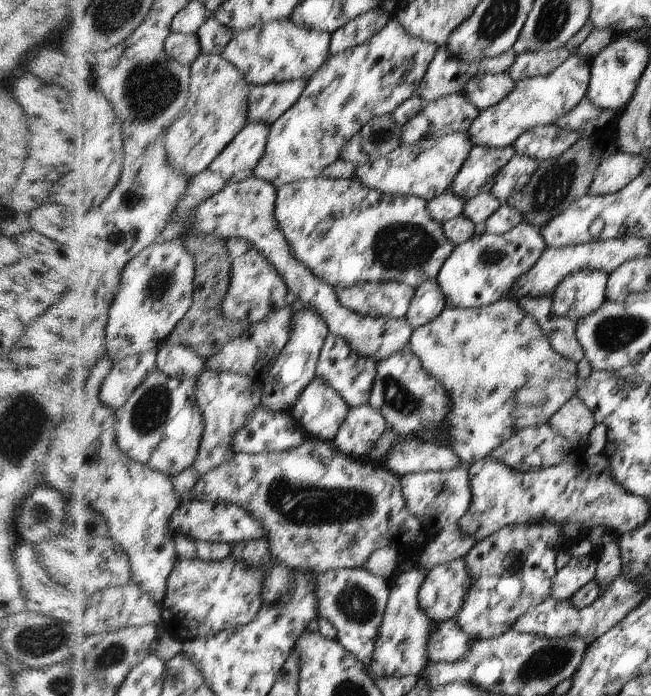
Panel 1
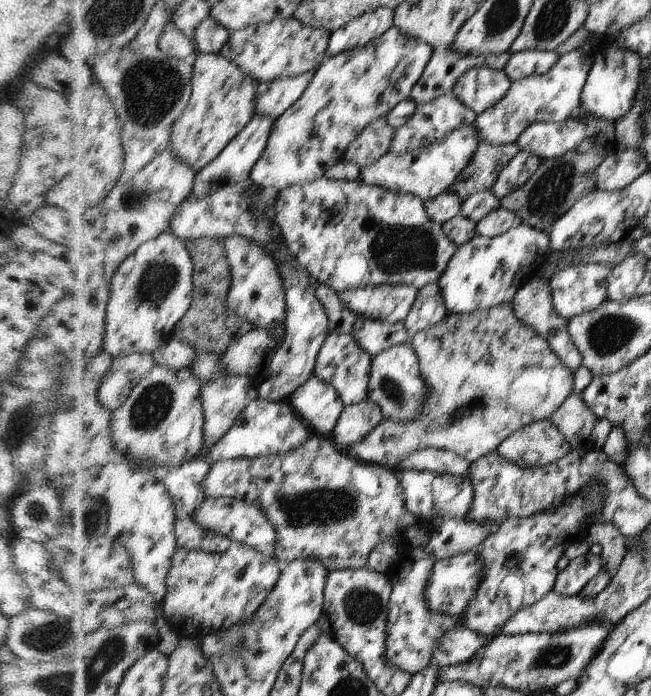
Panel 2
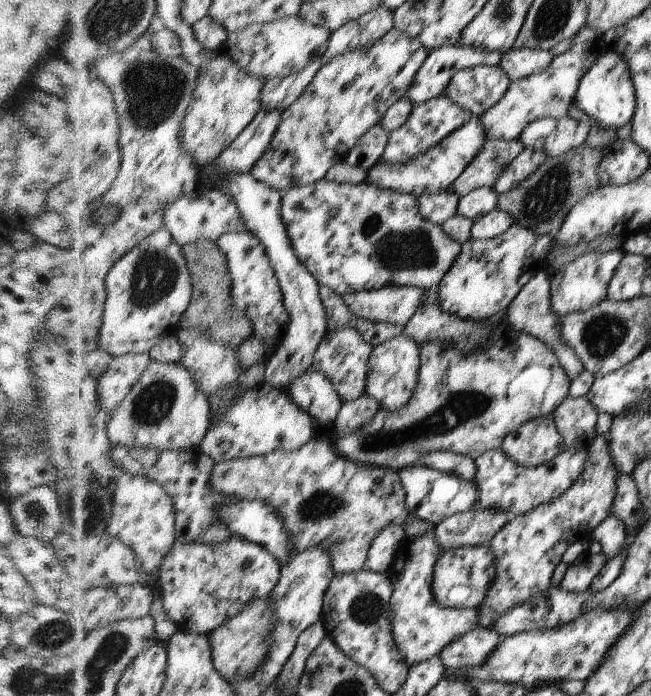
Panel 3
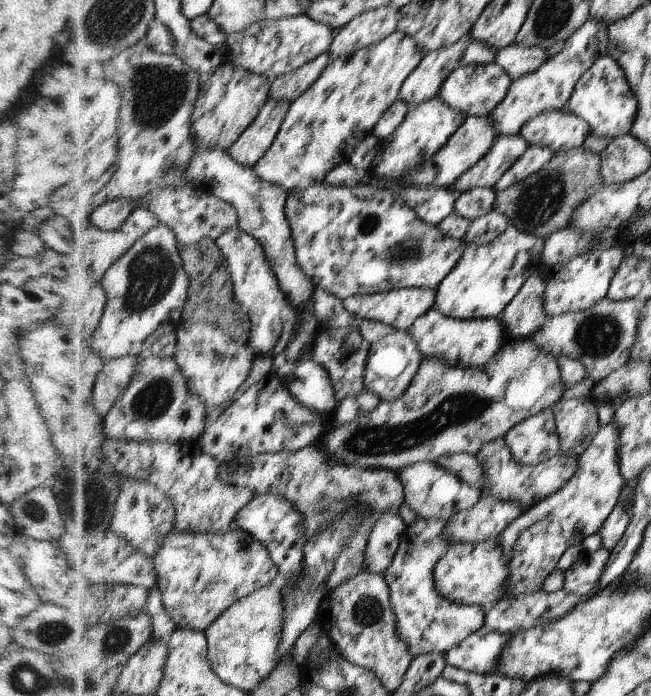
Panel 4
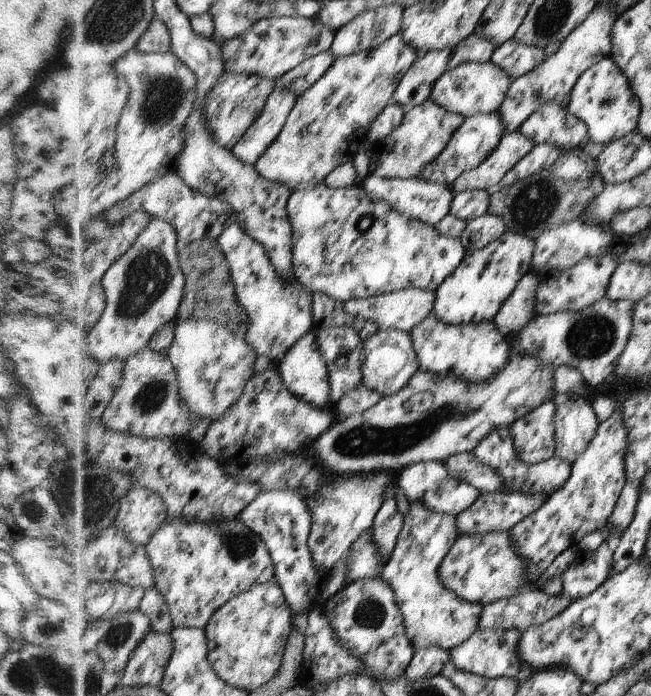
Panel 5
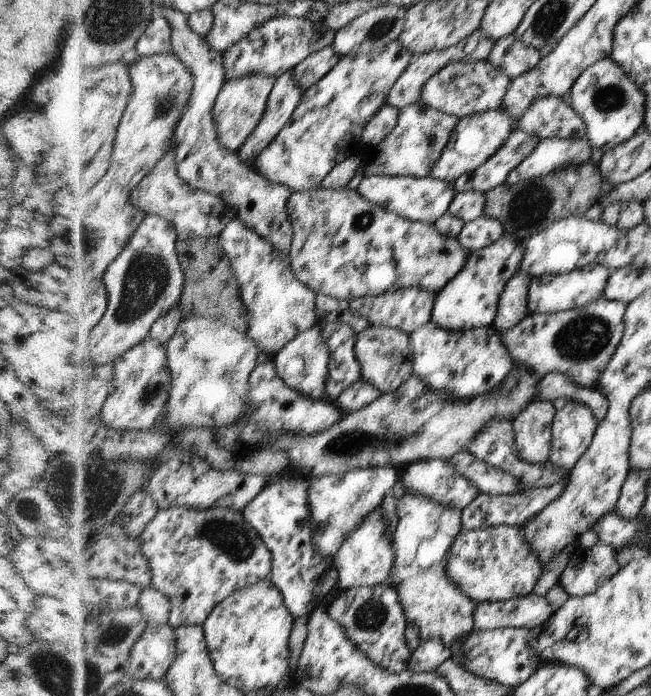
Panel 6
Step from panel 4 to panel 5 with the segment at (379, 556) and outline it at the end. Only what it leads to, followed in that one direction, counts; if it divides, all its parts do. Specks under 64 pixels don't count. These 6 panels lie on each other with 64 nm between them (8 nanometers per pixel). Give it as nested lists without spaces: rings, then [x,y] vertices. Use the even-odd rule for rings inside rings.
[[[388,497],[382,504],[381,510],[371,527],[372,530],[370,530],[373,534],[373,540],[387,562],[395,548],[402,526],[403,515],[397,508],[397,501],[394,497]]]

